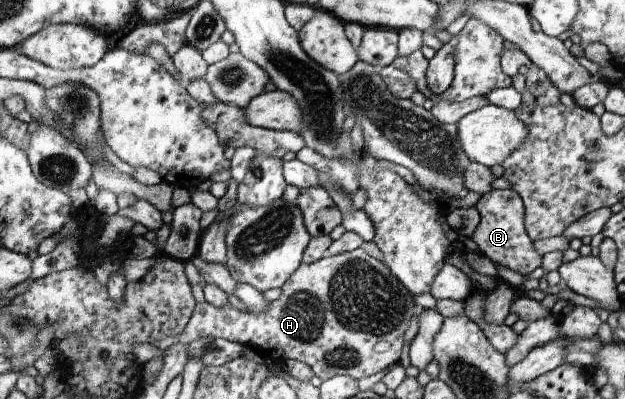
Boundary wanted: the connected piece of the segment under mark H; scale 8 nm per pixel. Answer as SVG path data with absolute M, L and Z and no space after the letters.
M358 247L349 252L336 254L333 256L325 255L320 261L312 264L302 264L298 270L292 274L292 277L287 281L286 285L281 287L282 295L279 299L272 302L272 305L260 313L260 315L252 315L248 312L240 312L234 309L230 303L226 307L214 307L214 305L205 301L196 302L195 314L192 315L190 325L185 330L185 339L188 341L194 341L199 337L214 337L227 339L233 342L242 343L246 347L255 349L260 352L264 357L271 359L271 364L282 365L288 359L300 360L307 363L316 375L323 381L332 379L334 376L346 376L352 377L352 379L361 379L364 377L370 377L384 371L386 367L392 367L394 363L398 364L398 359L401 359L402 345L404 345L404 331L408 327L408 321L410 321L410 293L406 291L403 283L400 283L399 279L396 279L395 274L392 271L388 271L386 265L382 265L382 262L376 261L376 259L370 256L364 249Z

